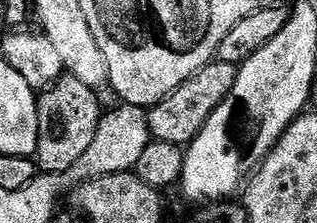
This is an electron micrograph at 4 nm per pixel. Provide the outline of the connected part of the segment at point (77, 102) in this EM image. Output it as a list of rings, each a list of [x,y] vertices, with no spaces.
[[[62,76],[52,88],[41,91],[38,98],[38,153],[36,161],[43,174],[63,174],[88,152],[88,144],[98,131],[104,106],[98,103],[99,95],[89,90],[80,80]]]

